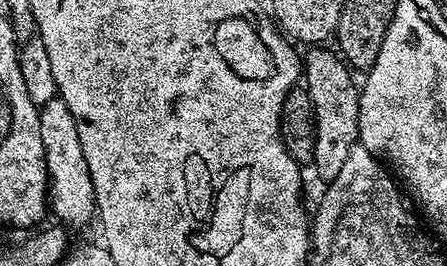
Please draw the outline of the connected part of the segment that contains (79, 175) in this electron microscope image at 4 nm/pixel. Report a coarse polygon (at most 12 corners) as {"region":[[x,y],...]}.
{"region":[[67,102],[39,108],[49,203],[60,223],[97,210],[79,126]]}

